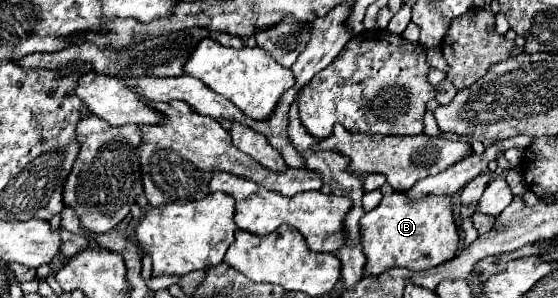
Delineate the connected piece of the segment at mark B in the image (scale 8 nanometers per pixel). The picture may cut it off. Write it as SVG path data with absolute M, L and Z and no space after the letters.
M393 191L385 195L379 207L361 217L361 245L367 257L365 275L379 275L391 267L405 267L411 271L423 271L435 267L447 259L453 259L459 247L459 231L453 217L451 195L429 195L429 197L405 197L405 191Z

